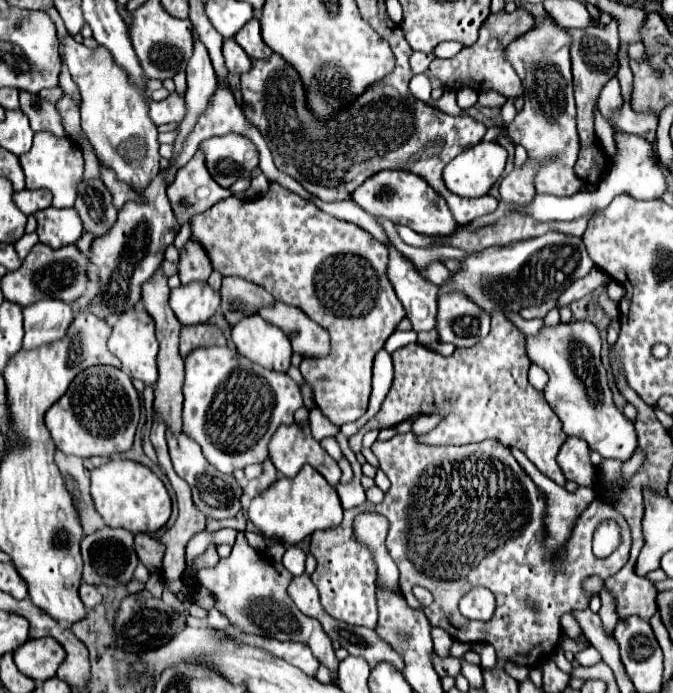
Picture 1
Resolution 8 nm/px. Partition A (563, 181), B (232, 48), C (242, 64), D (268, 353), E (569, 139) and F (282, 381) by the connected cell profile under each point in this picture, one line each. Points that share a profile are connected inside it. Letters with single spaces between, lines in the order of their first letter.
A E
B C
D
F

